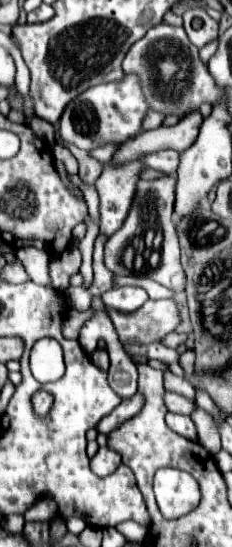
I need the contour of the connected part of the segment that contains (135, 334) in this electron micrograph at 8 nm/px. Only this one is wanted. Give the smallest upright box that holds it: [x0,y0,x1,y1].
[110,299,180,345]

